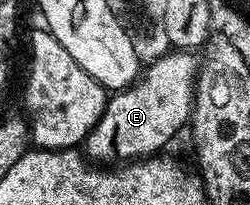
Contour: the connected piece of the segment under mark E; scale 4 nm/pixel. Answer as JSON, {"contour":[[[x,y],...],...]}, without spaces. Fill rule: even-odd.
{"contour":[[[192,53],[172,54],[176,55],[164,55],[161,59],[154,60],[149,67],[147,64],[132,86],[115,92],[105,102],[102,117],[82,144],[89,160],[100,165],[112,165],[117,161],[152,157],[163,152],[160,150],[183,127],[185,130],[192,114],[198,59]]]}

